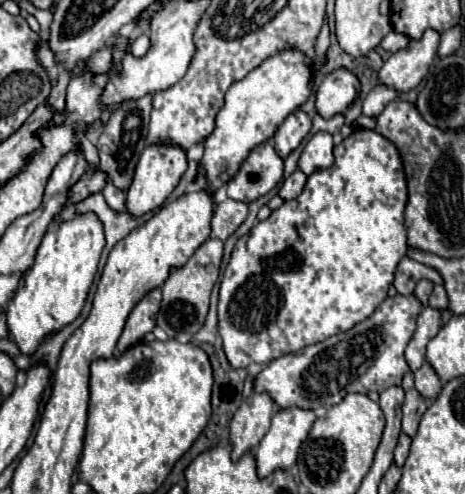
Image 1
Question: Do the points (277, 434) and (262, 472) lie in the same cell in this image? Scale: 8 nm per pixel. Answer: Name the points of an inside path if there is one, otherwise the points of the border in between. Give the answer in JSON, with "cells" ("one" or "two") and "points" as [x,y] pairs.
{"cells":"one","points":[[267,453]]}

